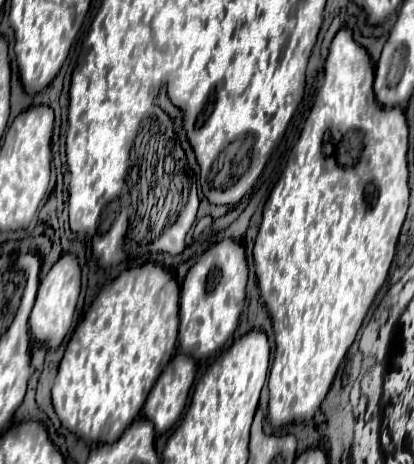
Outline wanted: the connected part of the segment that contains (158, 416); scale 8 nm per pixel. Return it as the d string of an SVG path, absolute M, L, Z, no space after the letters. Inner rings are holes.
M176 355L162 371L144 405L144 417L156 425L156 433L170 431L180 419L190 387L196 377L196 361L188 355Z

